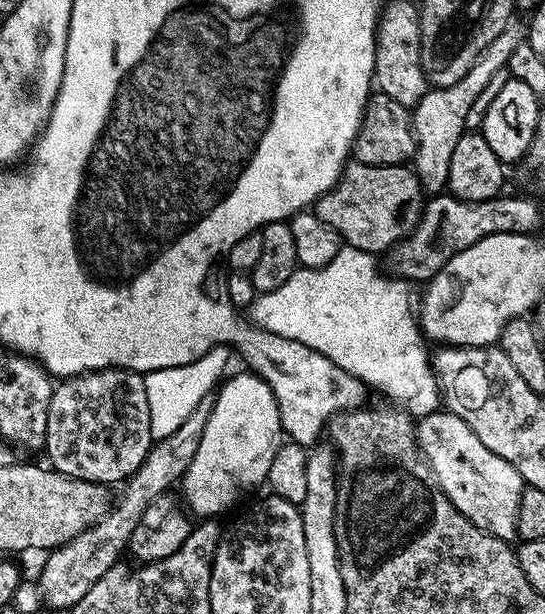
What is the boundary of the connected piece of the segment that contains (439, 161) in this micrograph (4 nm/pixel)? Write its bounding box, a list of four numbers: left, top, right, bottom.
[412,20,527,195]

